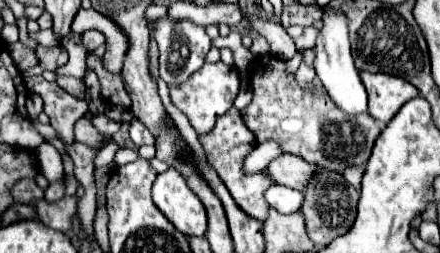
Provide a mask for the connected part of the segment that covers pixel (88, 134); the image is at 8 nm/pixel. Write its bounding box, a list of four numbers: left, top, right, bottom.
[74,117,113,149]

